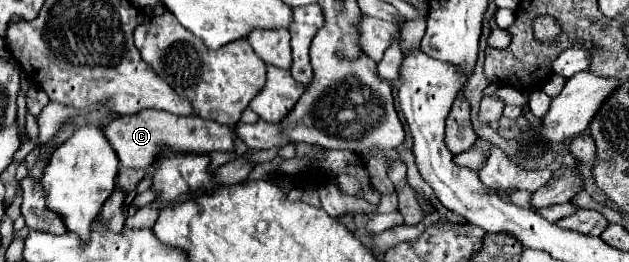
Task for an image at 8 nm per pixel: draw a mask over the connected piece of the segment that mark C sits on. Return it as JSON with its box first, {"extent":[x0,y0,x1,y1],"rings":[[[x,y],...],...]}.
{"extent":[100,109,236,169],"rings":[[[144,109],[142,113],[134,113],[134,115],[120,115],[104,123],[100,129],[106,135],[108,143],[112,145],[112,149],[116,151],[120,167],[132,167],[132,169],[148,169],[162,147],[180,153],[232,151],[234,149],[232,141],[236,137],[232,127],[220,125],[216,121],[206,121],[196,115],[178,117],[158,109]]]}

